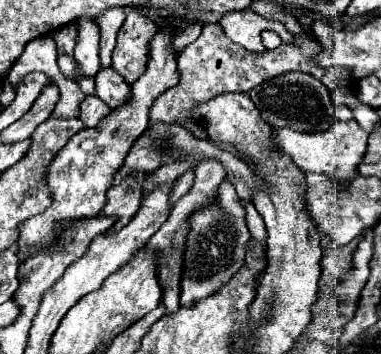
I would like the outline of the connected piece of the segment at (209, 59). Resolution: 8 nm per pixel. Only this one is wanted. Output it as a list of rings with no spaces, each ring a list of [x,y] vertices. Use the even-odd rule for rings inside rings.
[[[206,23],[202,29],[202,35],[190,43],[180,55],[178,55],[178,71],[180,71],[180,83],[172,89],[168,89],[160,99],[156,99],[156,105],[150,111],[150,125],[156,121],[164,123],[174,123],[180,119],[190,119],[190,109],[200,103],[216,97],[218,93],[224,91],[250,91],[256,85],[260,85],[266,79],[274,79],[276,75],[284,75],[290,71],[300,71],[300,73],[310,73],[318,81],[322,81],[330,91],[340,89],[344,93],[354,93],[356,77],[348,67],[340,67],[340,71],[326,71],[316,67],[310,57],[320,53],[322,45],[314,37],[300,37],[294,35],[294,41],[288,45],[280,45],[274,51],[264,51],[264,53],[254,53],[244,49],[242,45],[236,45],[230,41],[220,27],[220,23]]]

